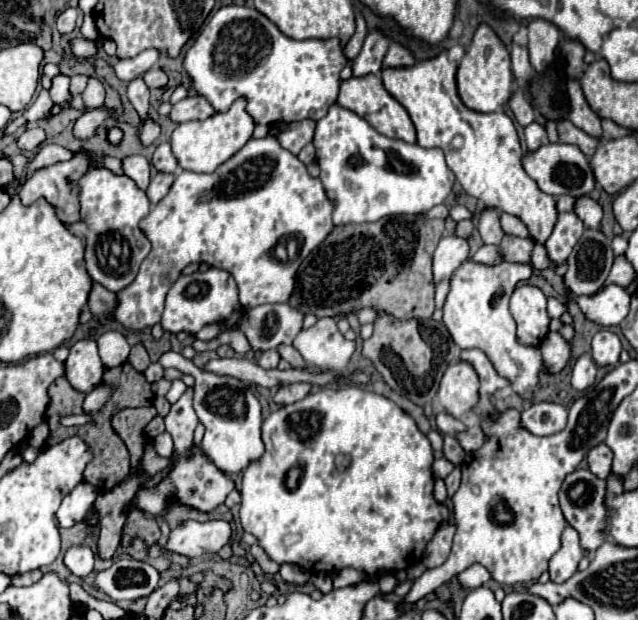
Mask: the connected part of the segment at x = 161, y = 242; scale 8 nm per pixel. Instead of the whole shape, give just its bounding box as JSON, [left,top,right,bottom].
[116,136,336,330]

